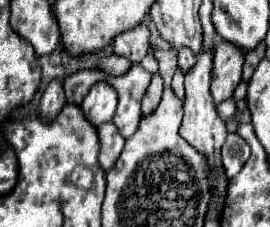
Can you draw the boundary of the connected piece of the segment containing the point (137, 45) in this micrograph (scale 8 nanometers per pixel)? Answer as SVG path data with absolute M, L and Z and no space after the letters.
M139 24L133 30L121 32L113 40L113 52L117 56L129 58L131 62L139 62L149 54L149 50L151 50L151 32L145 24Z

